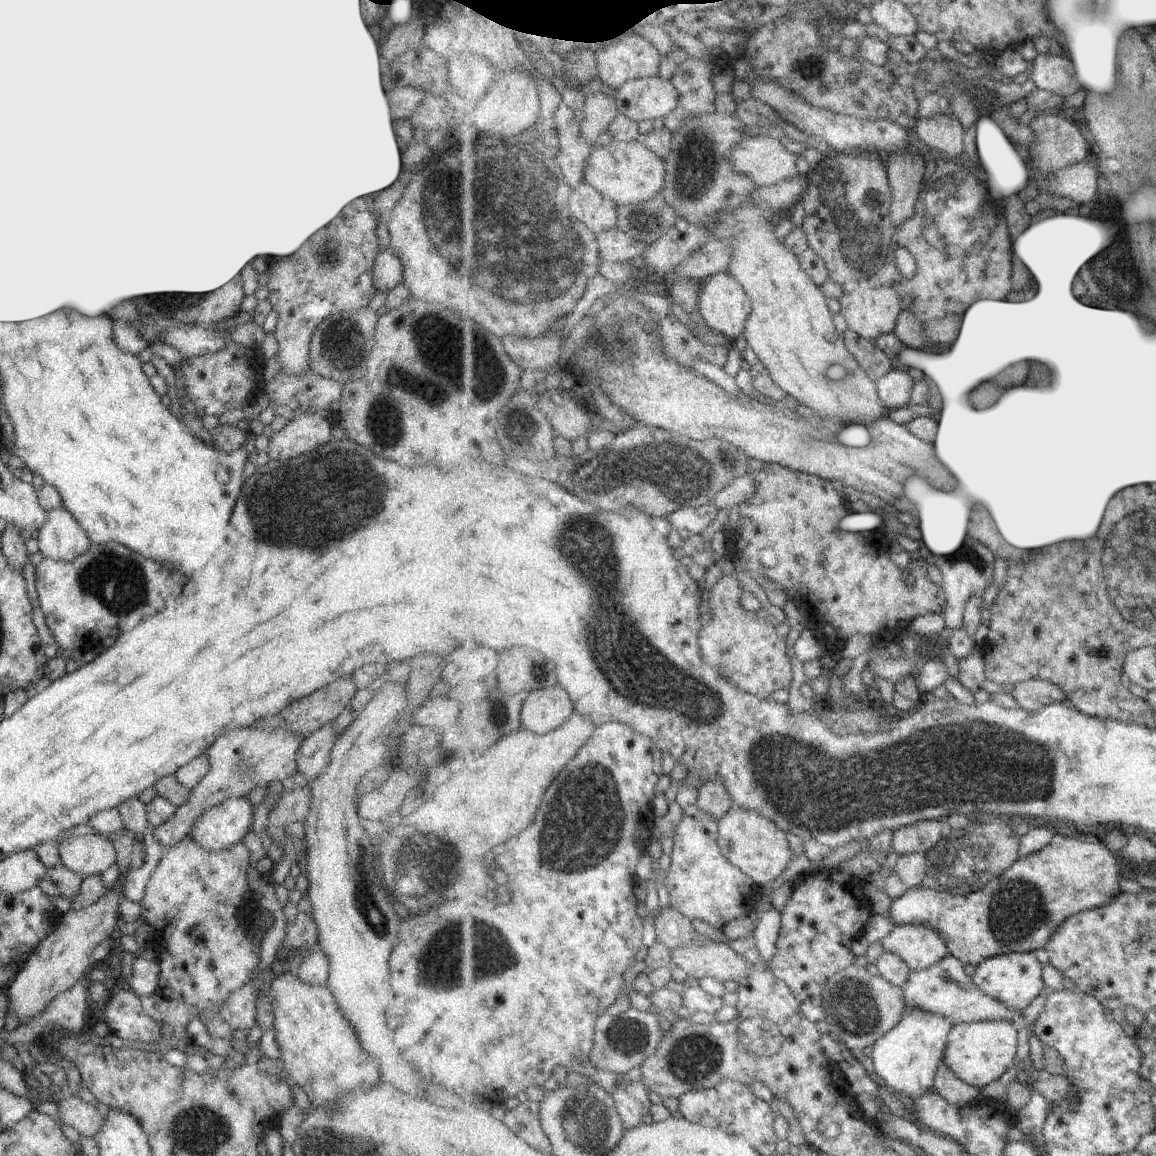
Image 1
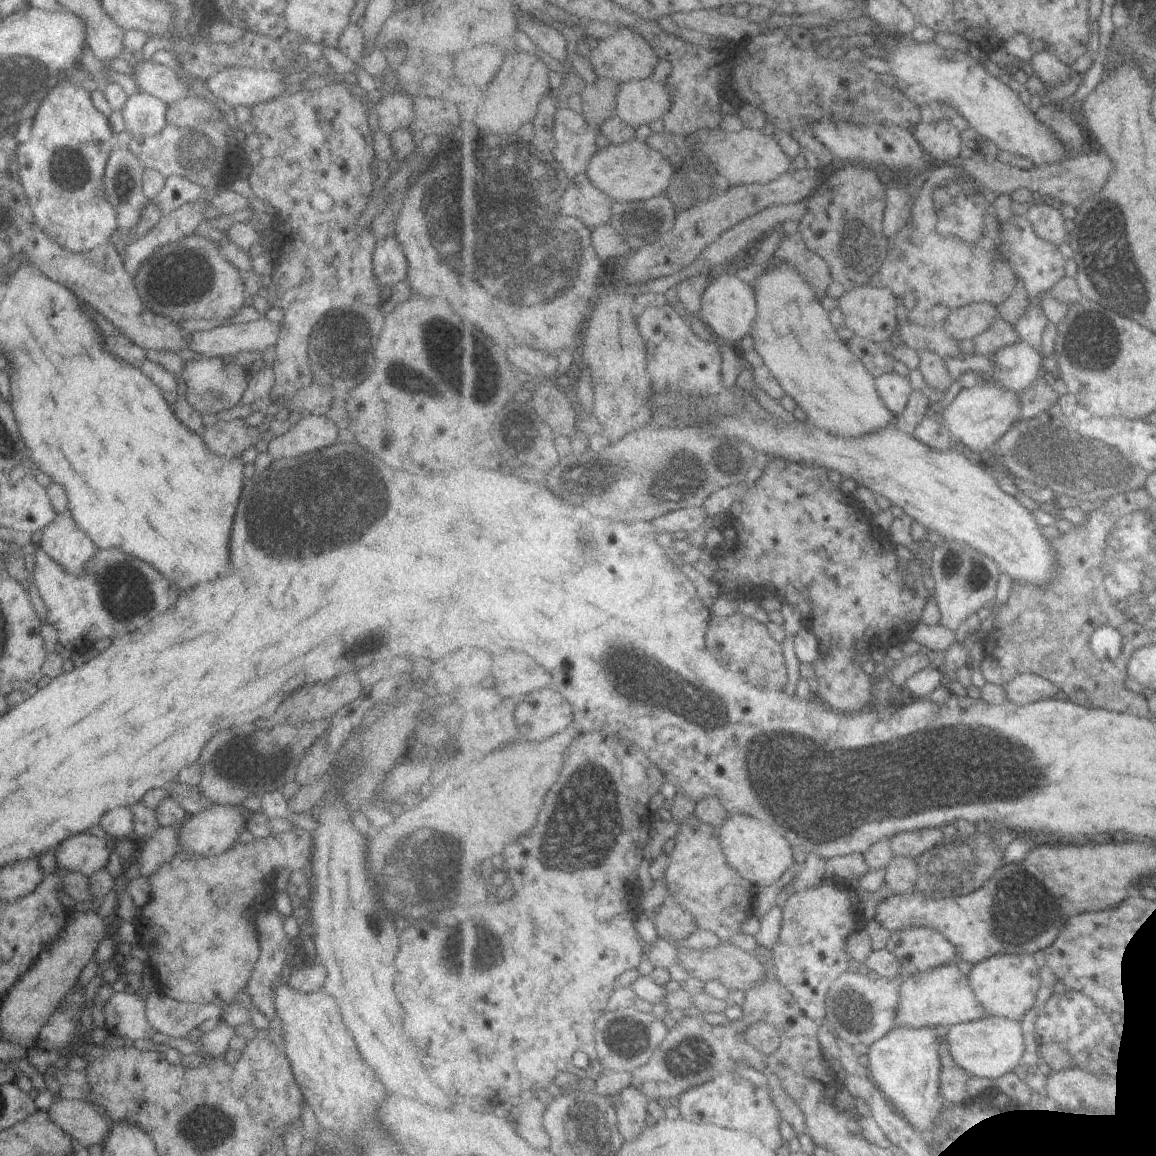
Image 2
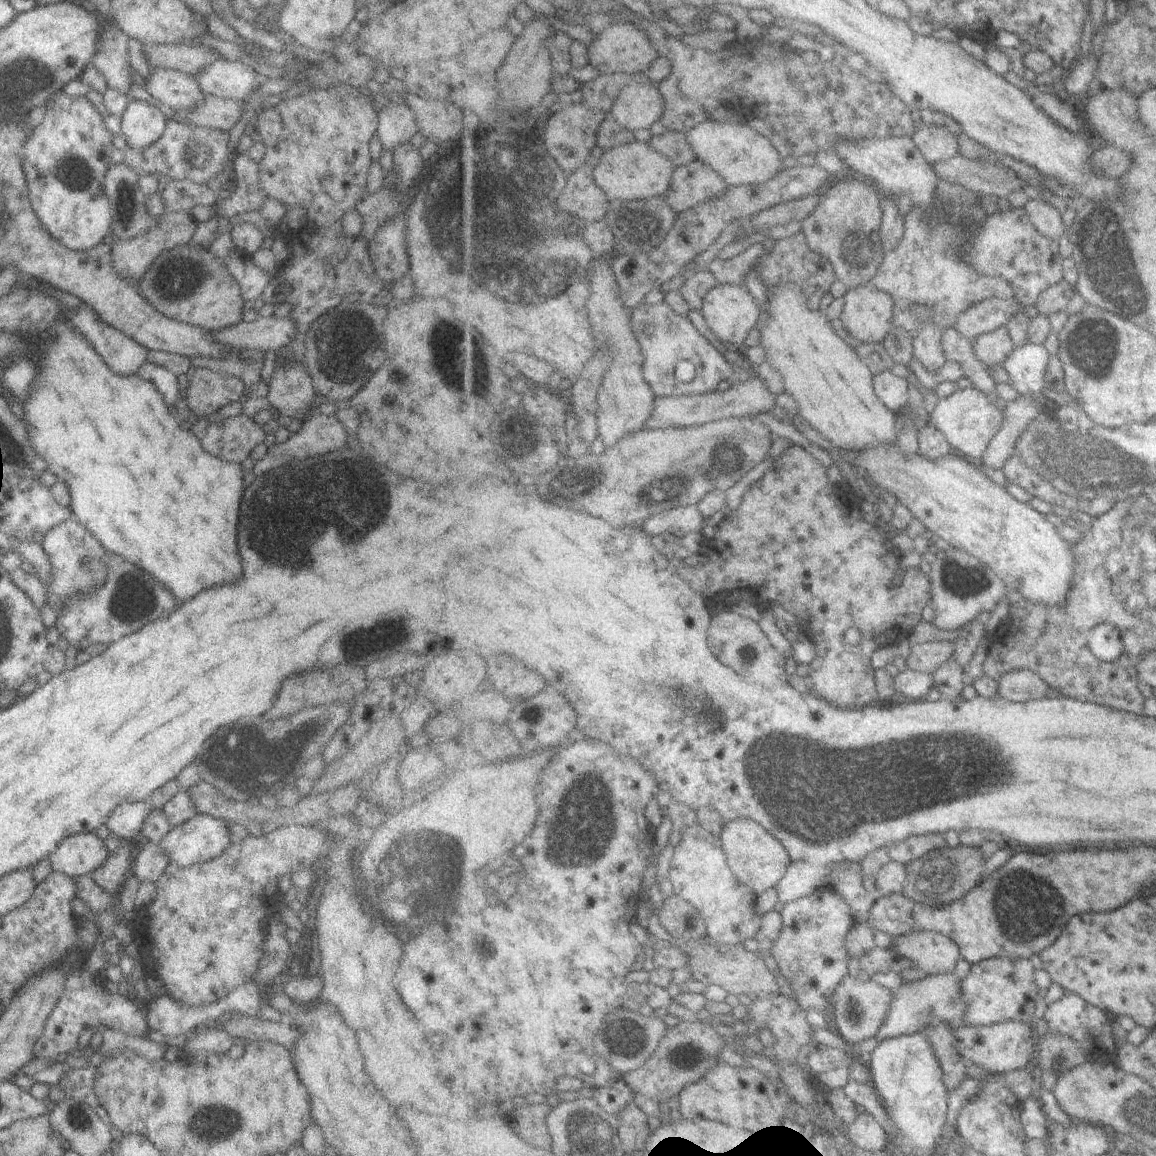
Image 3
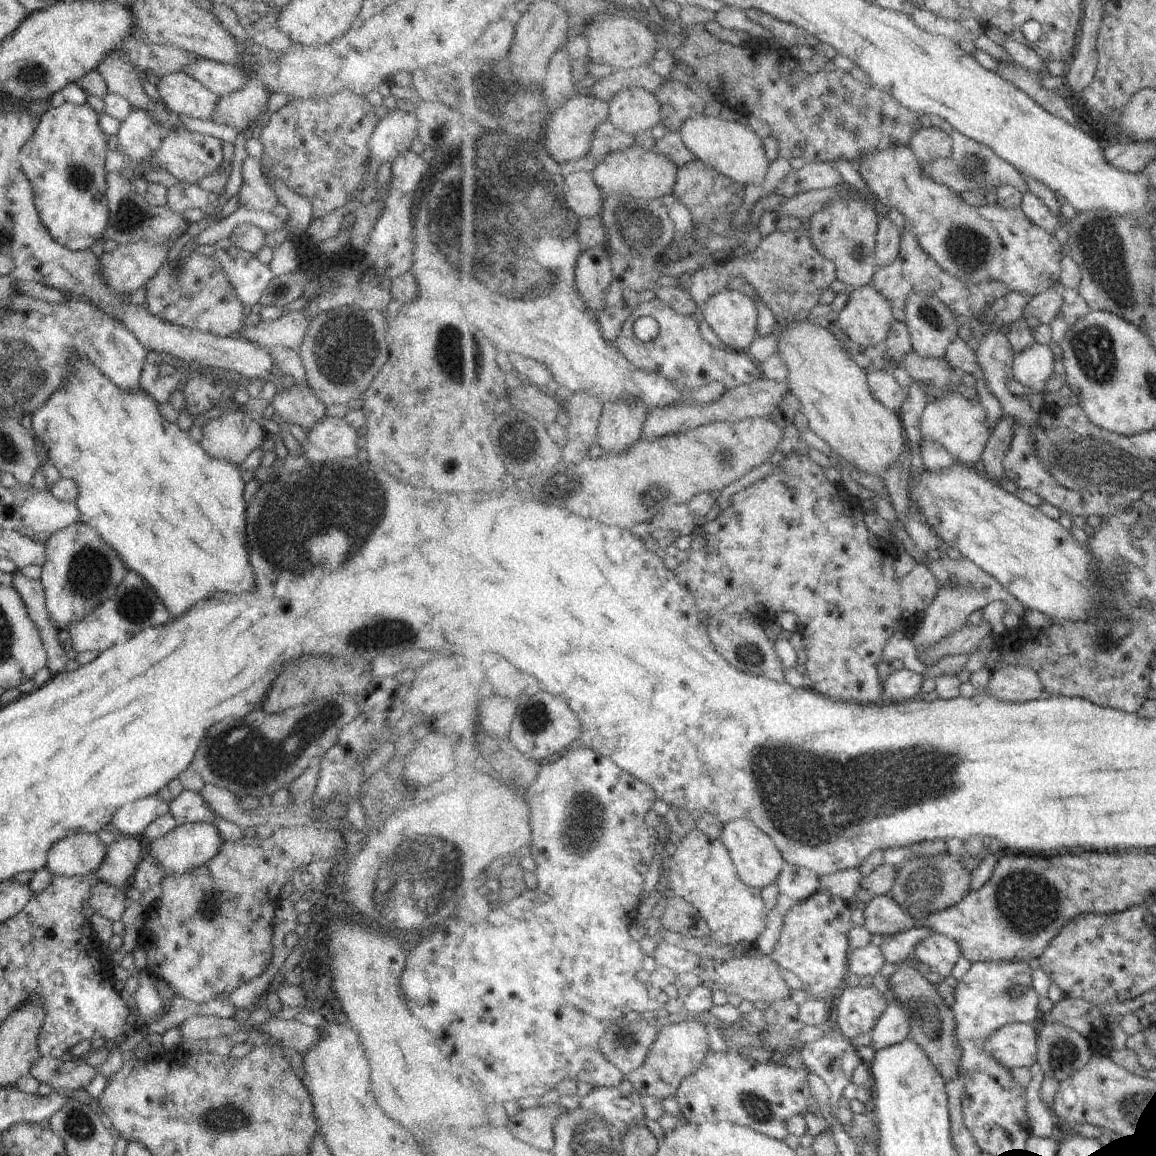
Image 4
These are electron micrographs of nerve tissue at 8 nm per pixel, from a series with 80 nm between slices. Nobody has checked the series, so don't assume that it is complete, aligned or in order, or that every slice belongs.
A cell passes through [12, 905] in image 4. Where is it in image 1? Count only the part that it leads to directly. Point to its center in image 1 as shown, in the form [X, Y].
[22, 871]

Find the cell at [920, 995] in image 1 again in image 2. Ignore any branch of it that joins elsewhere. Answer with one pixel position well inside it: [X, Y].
[944, 998]

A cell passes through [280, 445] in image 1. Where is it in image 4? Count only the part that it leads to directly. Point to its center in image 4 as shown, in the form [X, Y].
[333, 439]

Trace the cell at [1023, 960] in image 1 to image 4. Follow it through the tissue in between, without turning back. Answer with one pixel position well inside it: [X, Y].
[993, 994]

